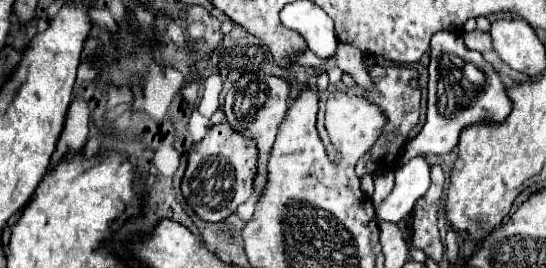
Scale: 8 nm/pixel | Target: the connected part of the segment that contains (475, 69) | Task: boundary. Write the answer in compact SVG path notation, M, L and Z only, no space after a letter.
M441 30L431 38L431 62L429 62L429 104L427 122L419 136L413 138L405 150L401 164L419 154L449 154L463 128L471 124L501 124L513 110L513 102L507 96L505 84L499 80L495 68L483 60L475 50L469 50L461 34Z

